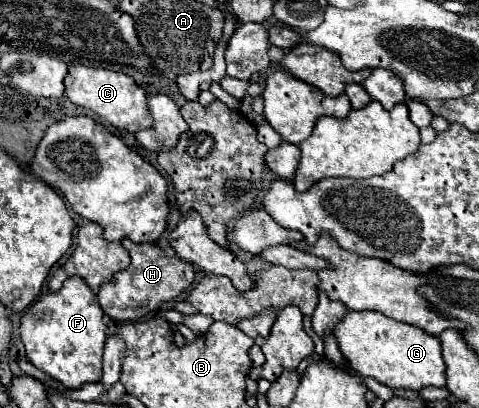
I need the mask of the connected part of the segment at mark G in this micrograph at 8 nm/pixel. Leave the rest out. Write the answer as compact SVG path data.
M347 311L335 323L333 335L349 367L363 377L377 379L391 389L401 387L417 391L429 385L445 387L445 363L441 359L439 337L415 325L389 319L375 311Z

